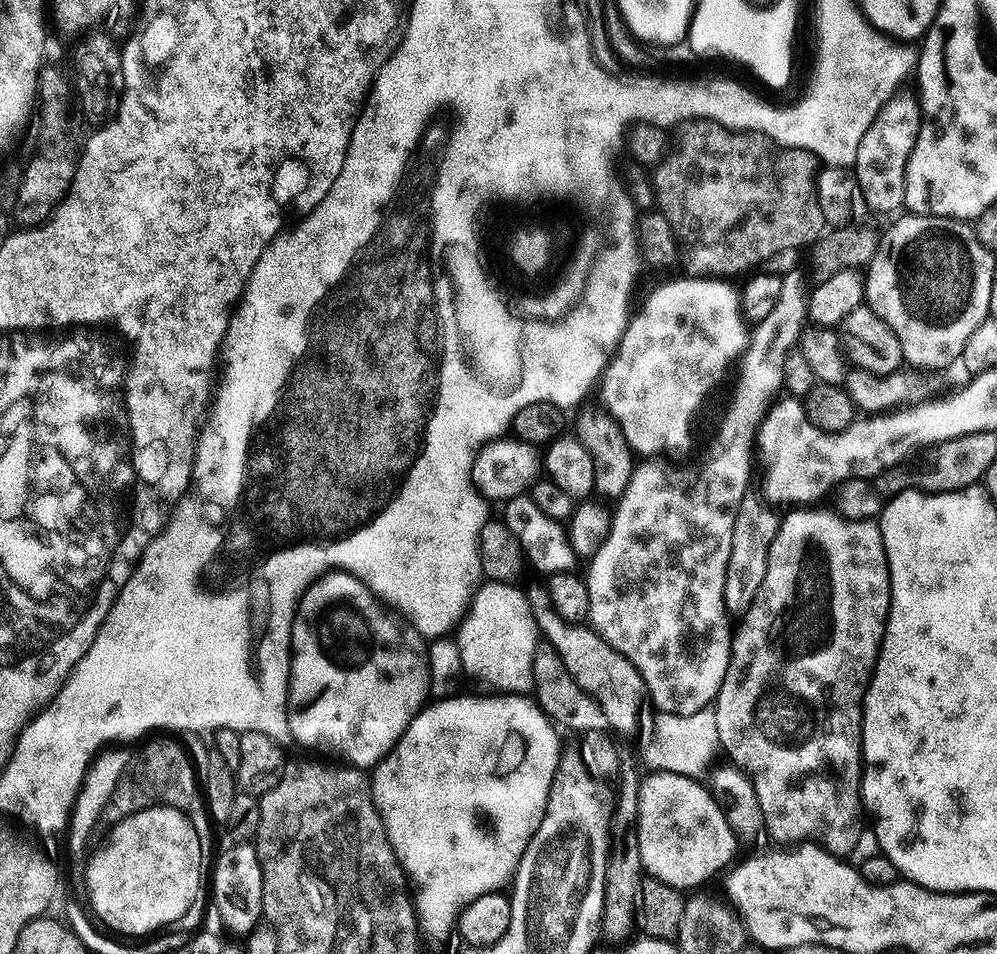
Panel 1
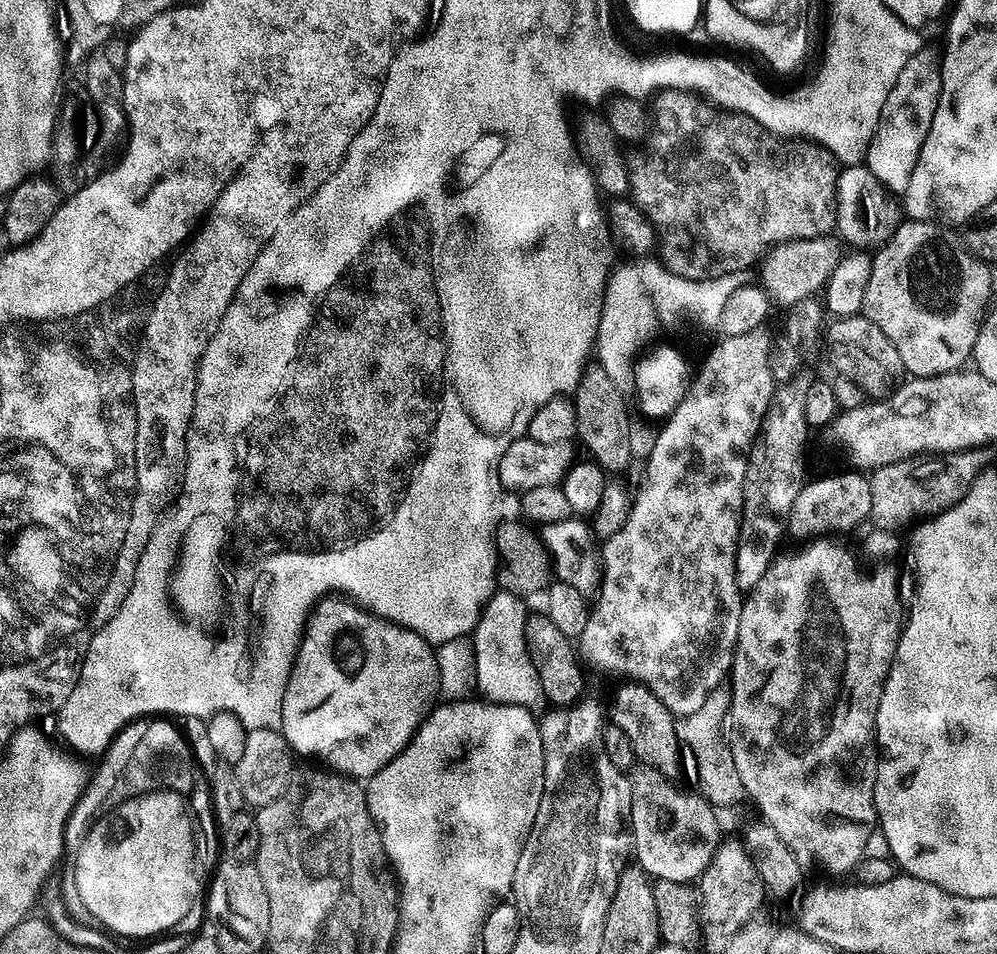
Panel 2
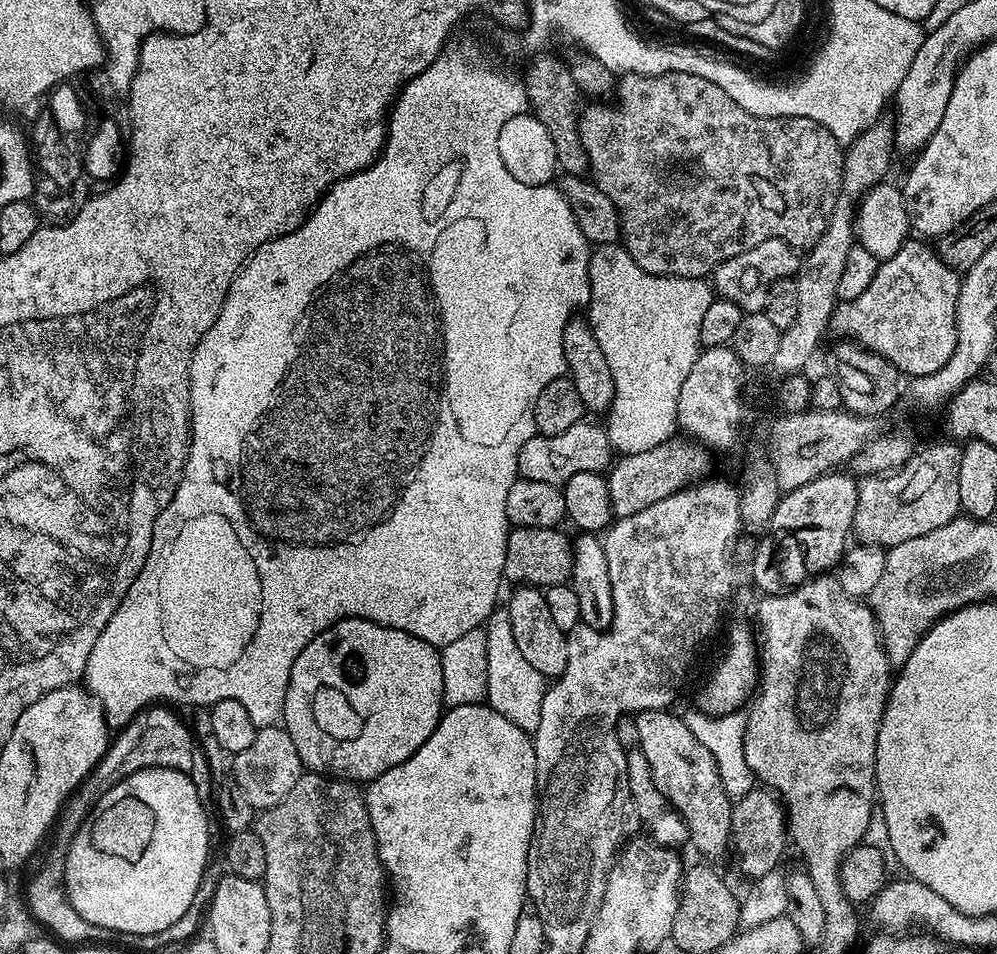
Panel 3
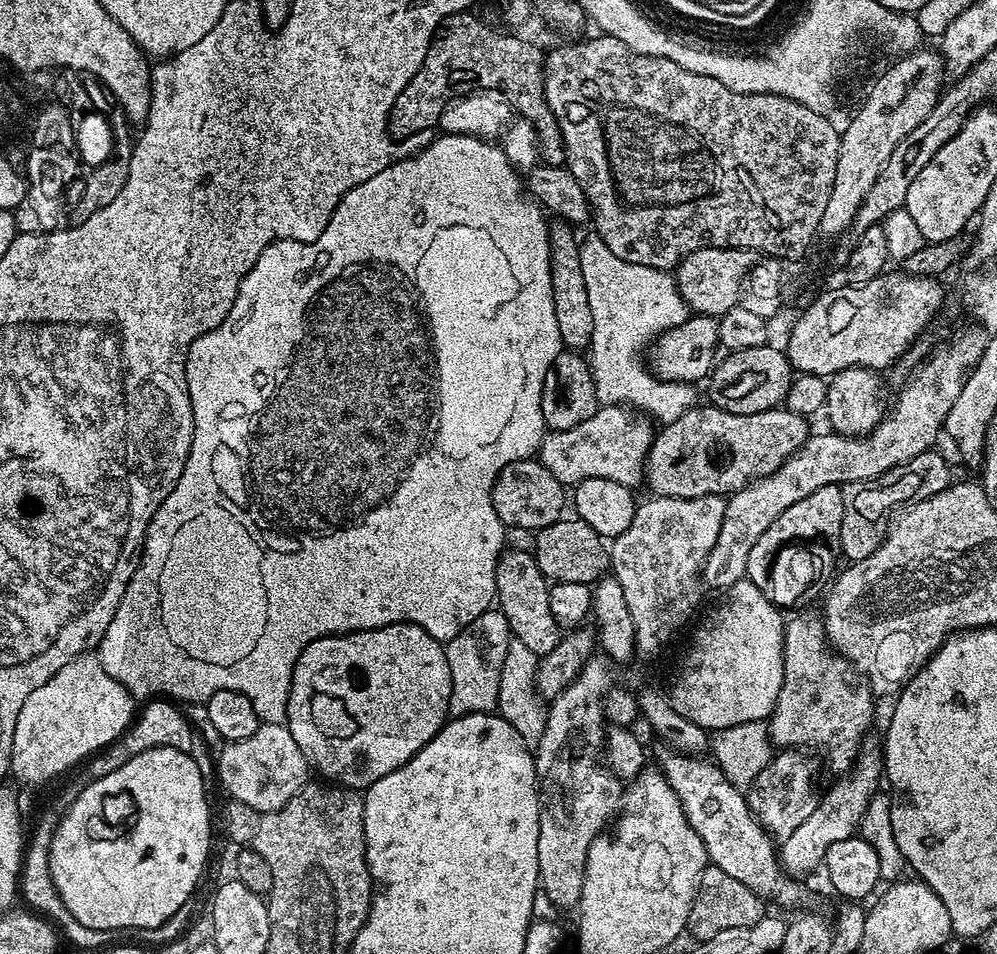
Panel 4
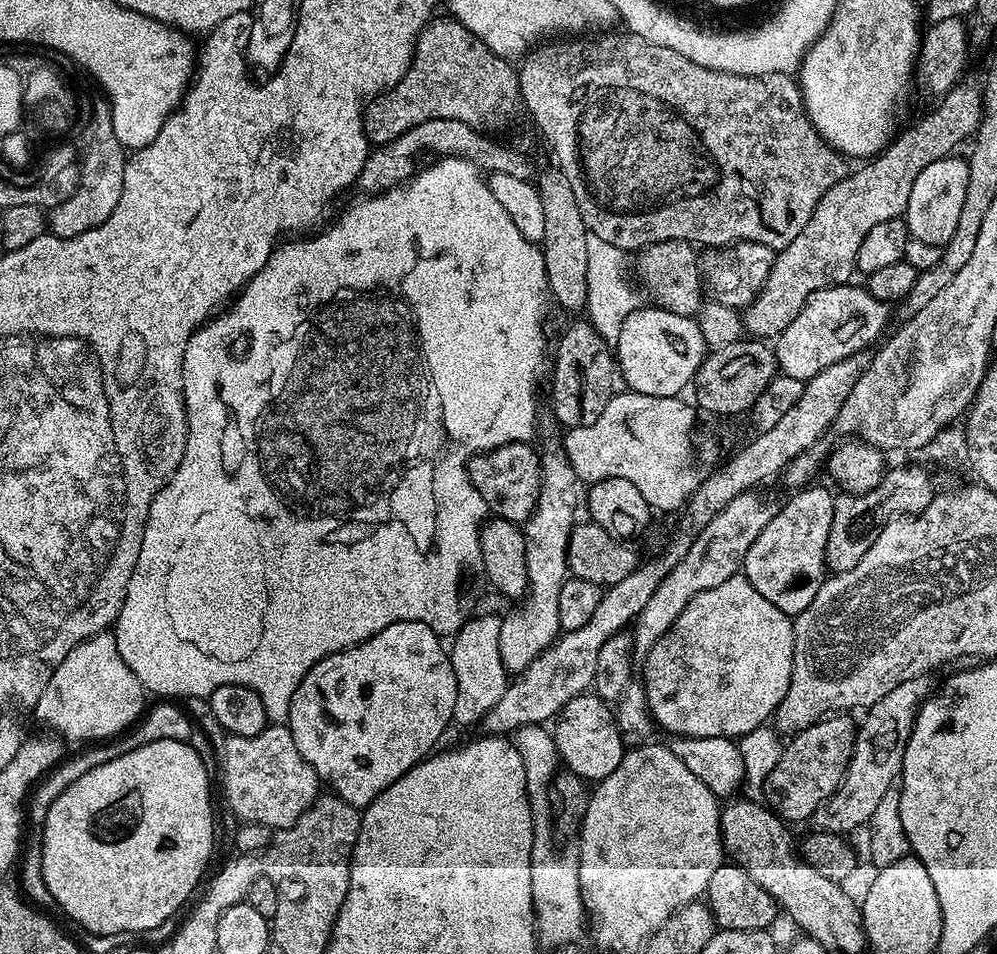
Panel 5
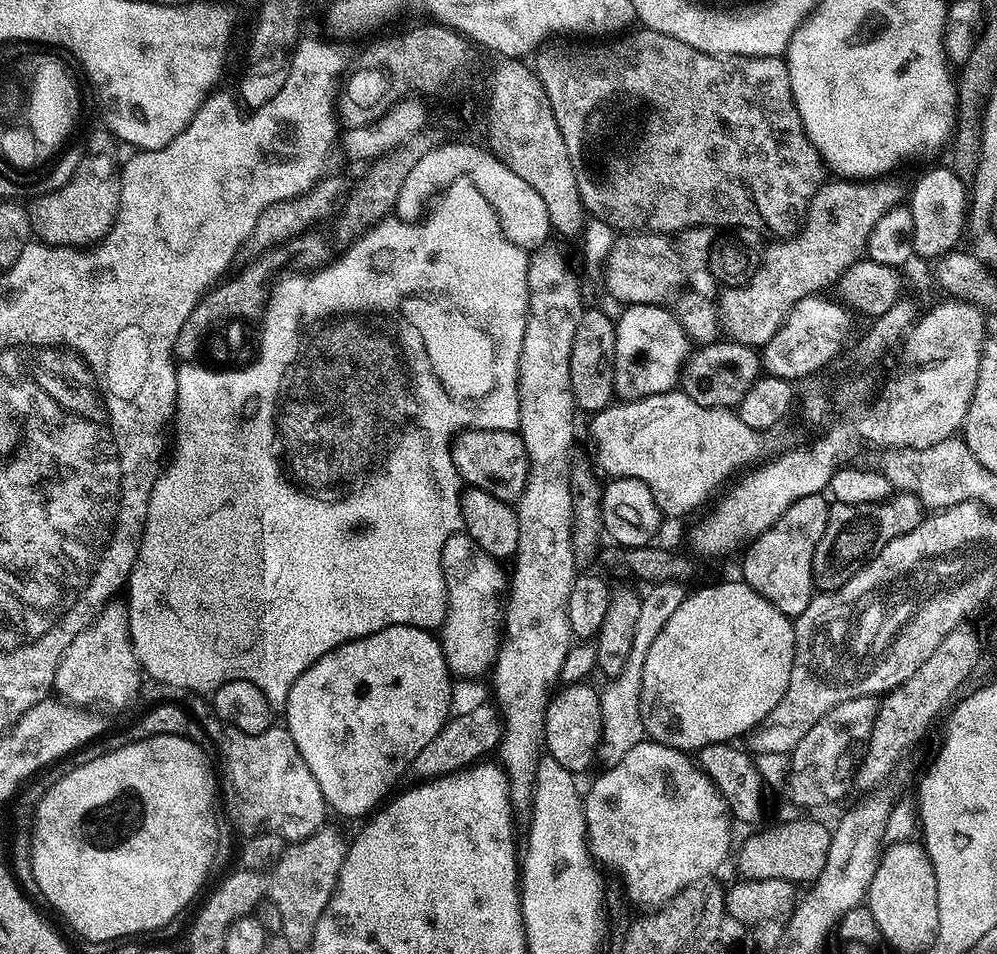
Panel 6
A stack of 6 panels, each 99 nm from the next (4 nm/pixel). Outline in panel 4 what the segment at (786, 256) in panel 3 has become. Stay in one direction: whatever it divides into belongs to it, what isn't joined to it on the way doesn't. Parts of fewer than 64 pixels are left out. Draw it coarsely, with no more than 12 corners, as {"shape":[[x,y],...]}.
{"shape":[[751,248],[692,251],[676,269],[697,315],[741,303],[758,263]]}

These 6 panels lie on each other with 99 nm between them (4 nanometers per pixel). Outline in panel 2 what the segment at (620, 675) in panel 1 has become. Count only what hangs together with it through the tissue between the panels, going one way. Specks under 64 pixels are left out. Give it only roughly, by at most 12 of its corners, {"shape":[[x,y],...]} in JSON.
{"shape":[[644,684],[609,707],[637,759],[677,779],[684,748],[675,715]]}

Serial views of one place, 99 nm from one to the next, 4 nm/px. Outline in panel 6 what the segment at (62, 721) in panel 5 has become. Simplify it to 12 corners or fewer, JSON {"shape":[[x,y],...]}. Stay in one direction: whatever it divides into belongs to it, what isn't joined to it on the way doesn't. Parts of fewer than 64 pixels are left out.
{"shape":[[109,602],[66,646],[55,691],[124,704],[142,669],[127,603]]}

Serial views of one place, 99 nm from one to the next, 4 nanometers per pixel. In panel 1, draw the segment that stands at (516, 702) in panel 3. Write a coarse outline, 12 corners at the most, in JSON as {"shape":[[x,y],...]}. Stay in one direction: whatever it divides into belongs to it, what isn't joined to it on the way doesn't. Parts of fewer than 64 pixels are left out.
{"shape":[[481,583],[454,636],[463,675],[534,688],[541,633],[525,589]]}

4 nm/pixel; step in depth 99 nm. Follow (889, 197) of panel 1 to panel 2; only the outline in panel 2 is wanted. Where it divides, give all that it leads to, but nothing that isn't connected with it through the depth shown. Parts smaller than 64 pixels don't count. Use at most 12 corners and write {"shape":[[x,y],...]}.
{"shape":[[922,46],[886,94],[866,166],[910,186],[940,97],[940,57]]}

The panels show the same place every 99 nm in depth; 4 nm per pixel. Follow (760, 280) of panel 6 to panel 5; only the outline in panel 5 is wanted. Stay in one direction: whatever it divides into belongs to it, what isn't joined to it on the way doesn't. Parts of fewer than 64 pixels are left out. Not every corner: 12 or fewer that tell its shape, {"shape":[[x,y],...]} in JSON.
{"shape":[[955,84],[865,168],[822,194],[743,309],[779,336],[814,290],[853,279],[858,246],[901,219],[930,162],[975,133]]}

